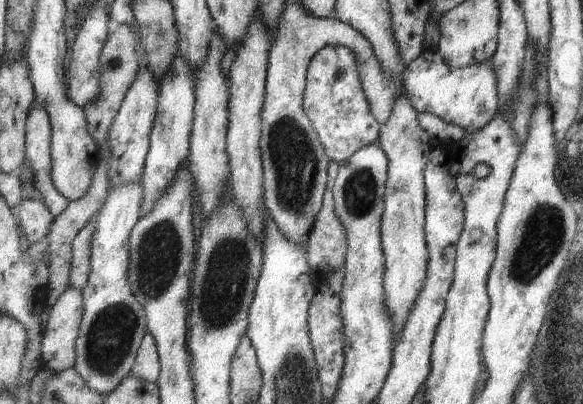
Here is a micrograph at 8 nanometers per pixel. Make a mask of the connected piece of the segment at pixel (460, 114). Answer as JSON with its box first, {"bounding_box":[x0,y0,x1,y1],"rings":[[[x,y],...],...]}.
{"bounding_box":[403,50,499,134],"rings":[[[430,50],[413,60],[403,74],[407,97],[420,113],[432,113],[442,117],[448,124],[458,126],[461,134],[482,130],[499,112],[497,76],[490,63],[472,65],[452,70],[440,52],[431,55]]]}

